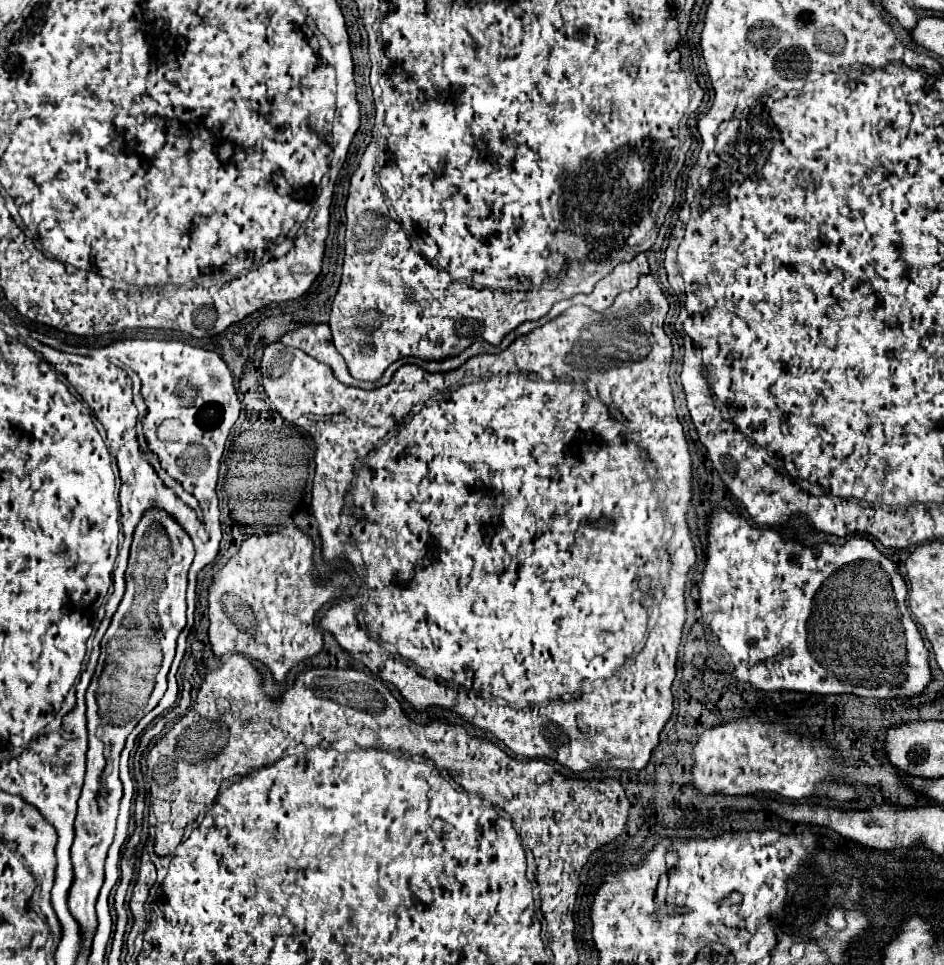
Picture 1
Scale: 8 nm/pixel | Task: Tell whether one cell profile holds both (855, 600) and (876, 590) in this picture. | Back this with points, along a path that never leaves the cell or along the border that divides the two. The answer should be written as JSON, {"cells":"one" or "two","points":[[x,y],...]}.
{"cells":"one","points":[[866,597]]}

